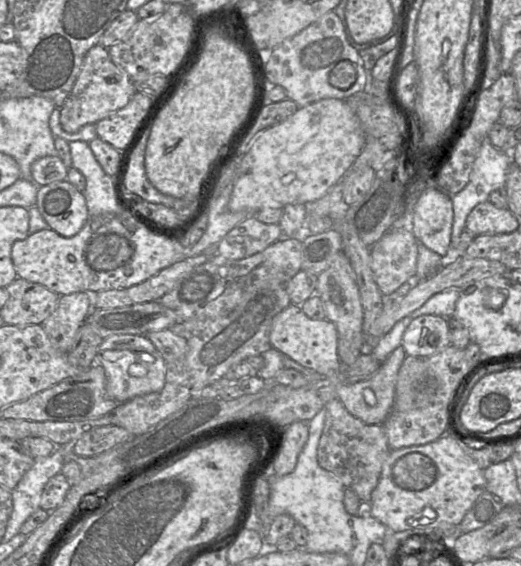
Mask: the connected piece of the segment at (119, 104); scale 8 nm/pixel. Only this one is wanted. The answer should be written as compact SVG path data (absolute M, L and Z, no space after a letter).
M96 45L86 54L82 63L81 71L74 83L74 86L63 104L59 107L60 123L64 131L75 133L84 125L95 124L108 117L117 110L128 104L132 96L136 93L131 77L118 65L116 65L108 53L108 48Z

